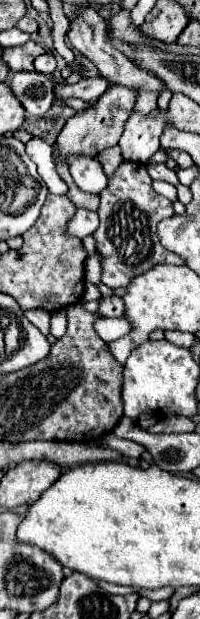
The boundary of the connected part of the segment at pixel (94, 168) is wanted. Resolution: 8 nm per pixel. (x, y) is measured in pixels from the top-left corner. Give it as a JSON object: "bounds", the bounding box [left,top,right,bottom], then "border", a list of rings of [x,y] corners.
{"bounds":[67,155,107,193],"border":[[[79,155],[67,157],[67,165],[81,191],[101,193],[107,187],[107,177],[103,173],[103,167],[91,157],[79,157]]]}

